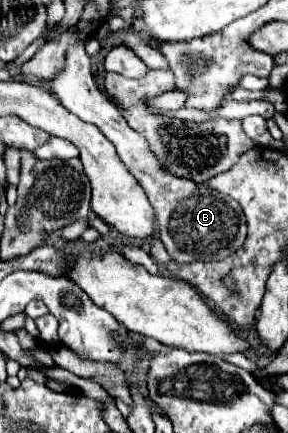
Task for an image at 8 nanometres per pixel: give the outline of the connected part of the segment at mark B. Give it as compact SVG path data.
M77 40L67 48L65 64L49 80L49 88L67 110L71 110L81 120L95 124L113 142L119 158L143 186L151 206L155 208L159 238L165 244L171 260L179 264L219 262L233 254L237 248L241 248L247 236L247 224L239 202L211 190L207 184L173 178L171 174L165 174L165 170L161 170L161 164L149 150L147 140L141 134L133 132L133 128L125 122L121 112L97 88L91 74L91 58L85 52L83 40Z

